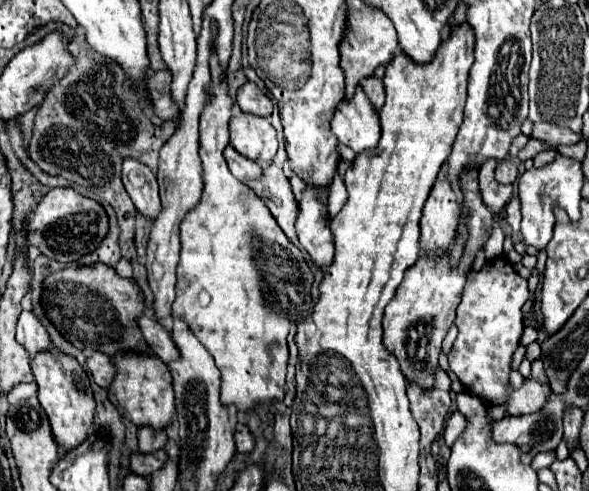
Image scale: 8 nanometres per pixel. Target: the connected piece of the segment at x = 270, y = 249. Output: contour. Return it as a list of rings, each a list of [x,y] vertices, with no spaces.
[[[217,57],[211,59],[211,75],[213,75],[213,83],[211,83],[211,95],[213,99],[209,101],[207,109],[201,115],[201,141],[199,141],[199,157],[203,161],[203,197],[197,205],[197,209],[193,209],[193,213],[189,213],[189,217],[185,217],[185,221],[181,223],[181,261],[177,267],[177,297],[173,301],[171,307],[171,315],[183,319],[189,329],[195,333],[195,337],[207,347],[207,351],[213,355],[219,371],[221,371],[221,403],[223,405],[235,405],[239,413],[247,413],[249,409],[253,409],[253,405],[259,403],[273,403],[273,401],[281,401],[285,397],[285,371],[287,371],[287,359],[289,359],[289,345],[287,345],[287,335],[291,329],[291,323],[295,323],[297,319],[301,319],[303,315],[309,313],[311,309],[311,285],[313,285],[313,271],[309,267],[309,263],[305,261],[305,255],[299,247],[295,247],[287,235],[281,231],[281,227],[277,225],[275,217],[269,213],[267,205],[255,195],[253,189],[249,189],[245,183],[241,183],[237,177],[233,177],[233,173],[227,167],[227,161],[223,159],[223,149],[225,145],[229,145],[229,131],[227,131],[227,123],[231,119],[231,109],[233,109],[233,101],[227,95],[227,81],[225,75],[219,67]]]

